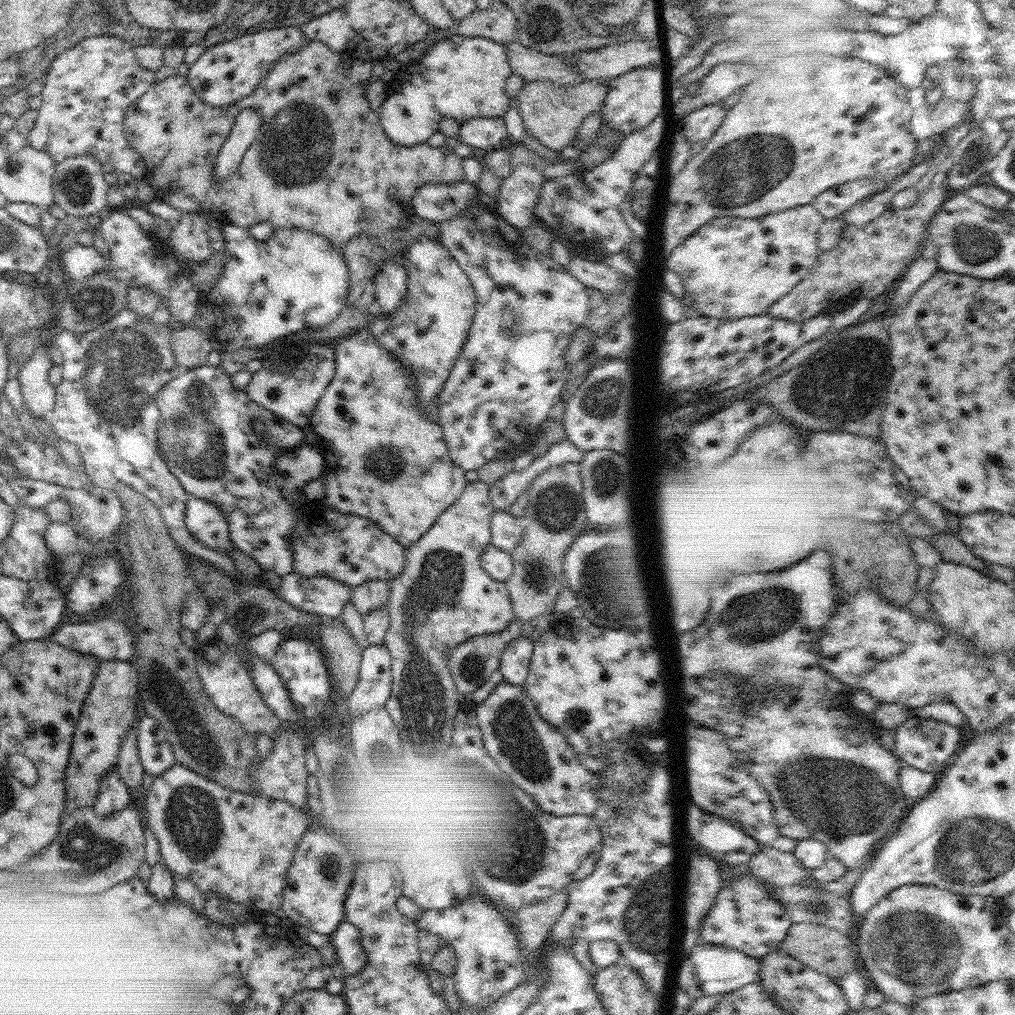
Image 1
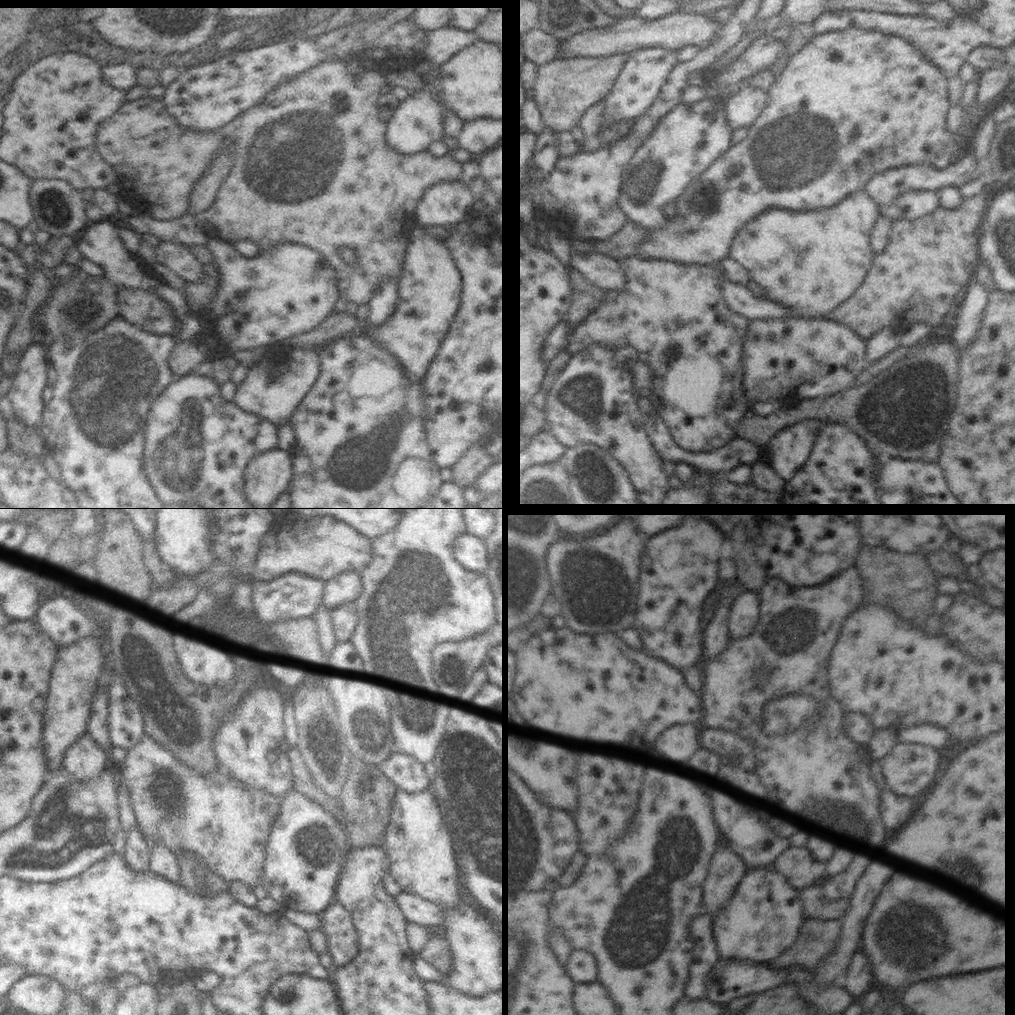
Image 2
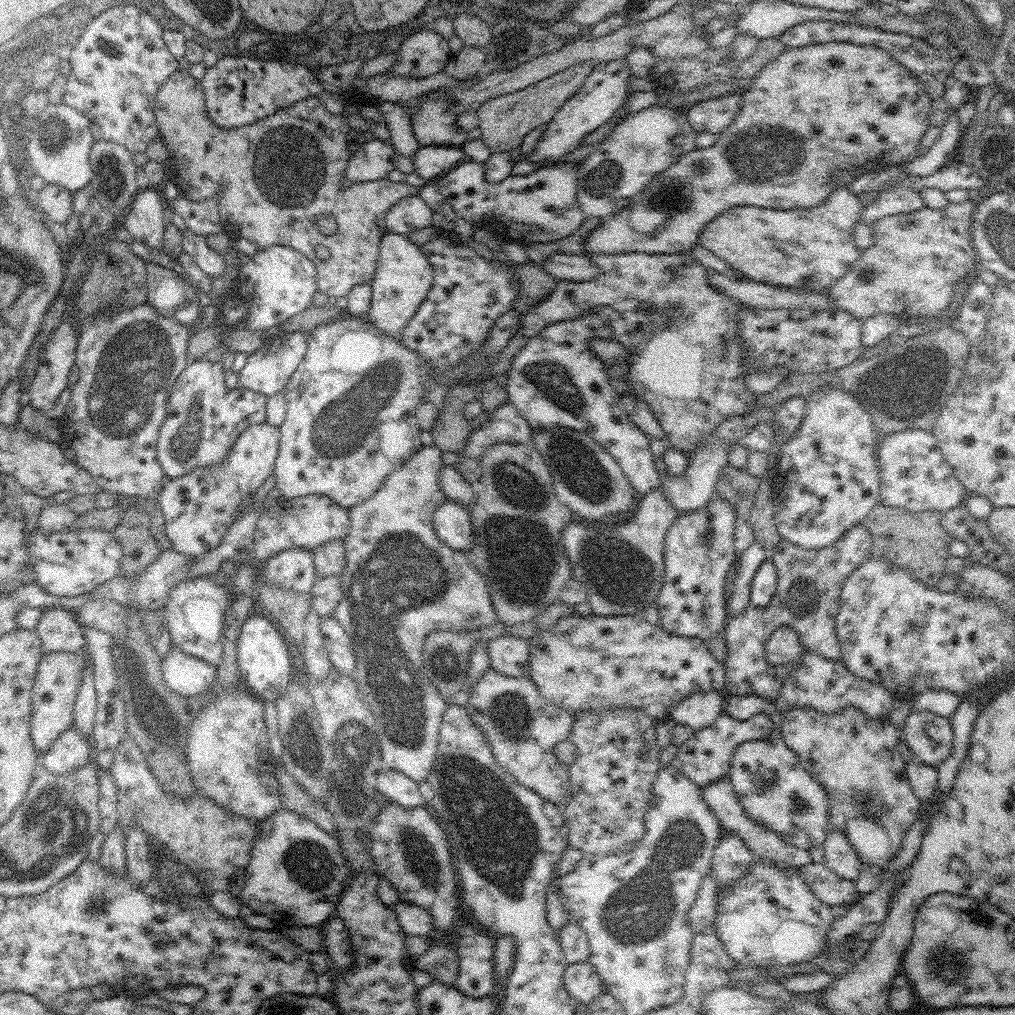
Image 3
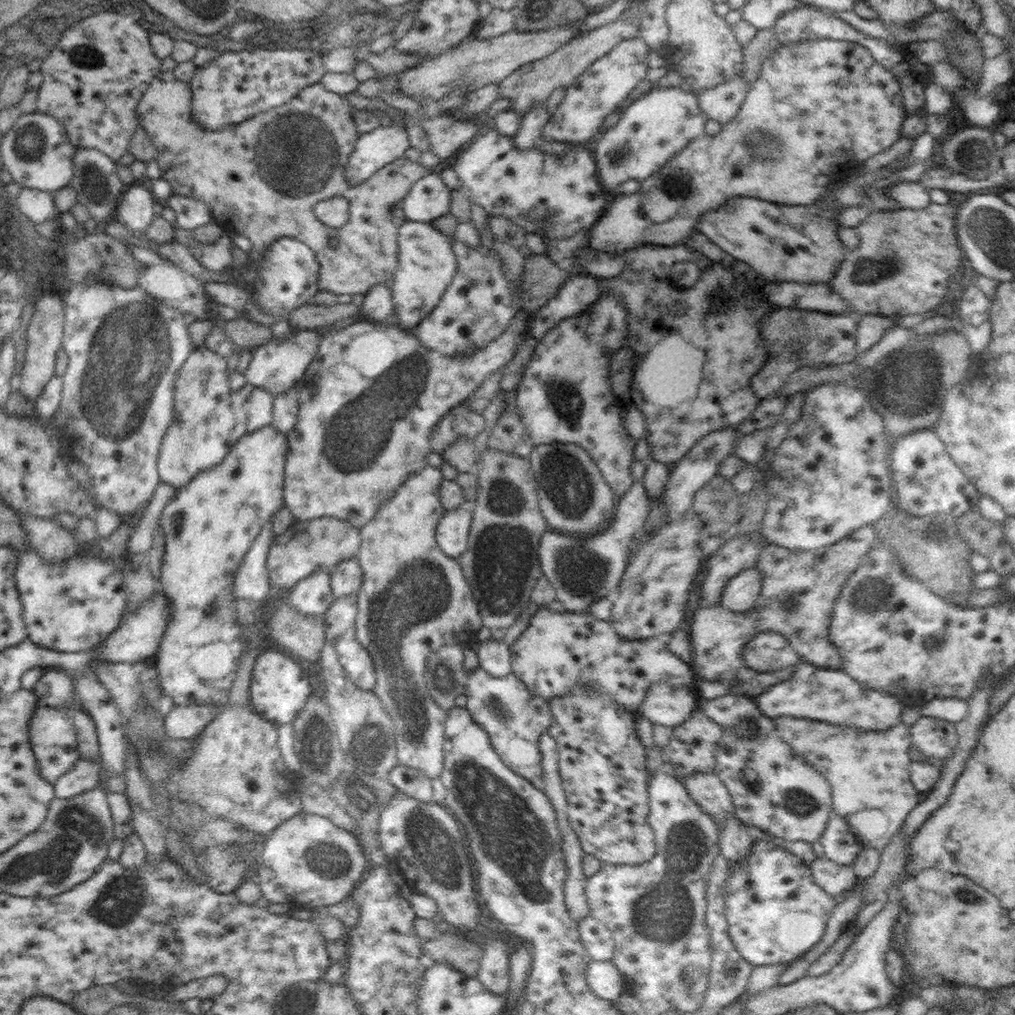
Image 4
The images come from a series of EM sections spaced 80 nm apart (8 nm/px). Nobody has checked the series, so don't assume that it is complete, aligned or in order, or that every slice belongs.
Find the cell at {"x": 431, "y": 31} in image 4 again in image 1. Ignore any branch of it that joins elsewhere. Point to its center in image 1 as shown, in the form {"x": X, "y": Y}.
{"x": 459, "y": 0}

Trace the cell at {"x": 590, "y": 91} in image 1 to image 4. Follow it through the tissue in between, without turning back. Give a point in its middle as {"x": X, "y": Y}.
{"x": 535, "y": 82}

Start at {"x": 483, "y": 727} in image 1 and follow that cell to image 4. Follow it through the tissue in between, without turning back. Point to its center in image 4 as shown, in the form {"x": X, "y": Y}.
{"x": 510, "y": 713}

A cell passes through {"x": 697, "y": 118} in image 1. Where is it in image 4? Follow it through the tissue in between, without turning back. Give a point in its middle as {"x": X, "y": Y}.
{"x": 721, "y": 105}

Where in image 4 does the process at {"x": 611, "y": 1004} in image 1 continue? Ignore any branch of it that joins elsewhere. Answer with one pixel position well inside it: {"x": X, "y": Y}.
{"x": 603, "y": 978}

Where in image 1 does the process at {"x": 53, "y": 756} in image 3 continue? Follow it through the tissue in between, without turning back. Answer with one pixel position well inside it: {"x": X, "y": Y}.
{"x": 114, "y": 795}

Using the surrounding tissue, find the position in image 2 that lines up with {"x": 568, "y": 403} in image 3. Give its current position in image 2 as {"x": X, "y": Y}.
{"x": 596, "y": 423}

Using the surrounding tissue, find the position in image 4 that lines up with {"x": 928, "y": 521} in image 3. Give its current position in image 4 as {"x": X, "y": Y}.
{"x": 941, "y": 533}

